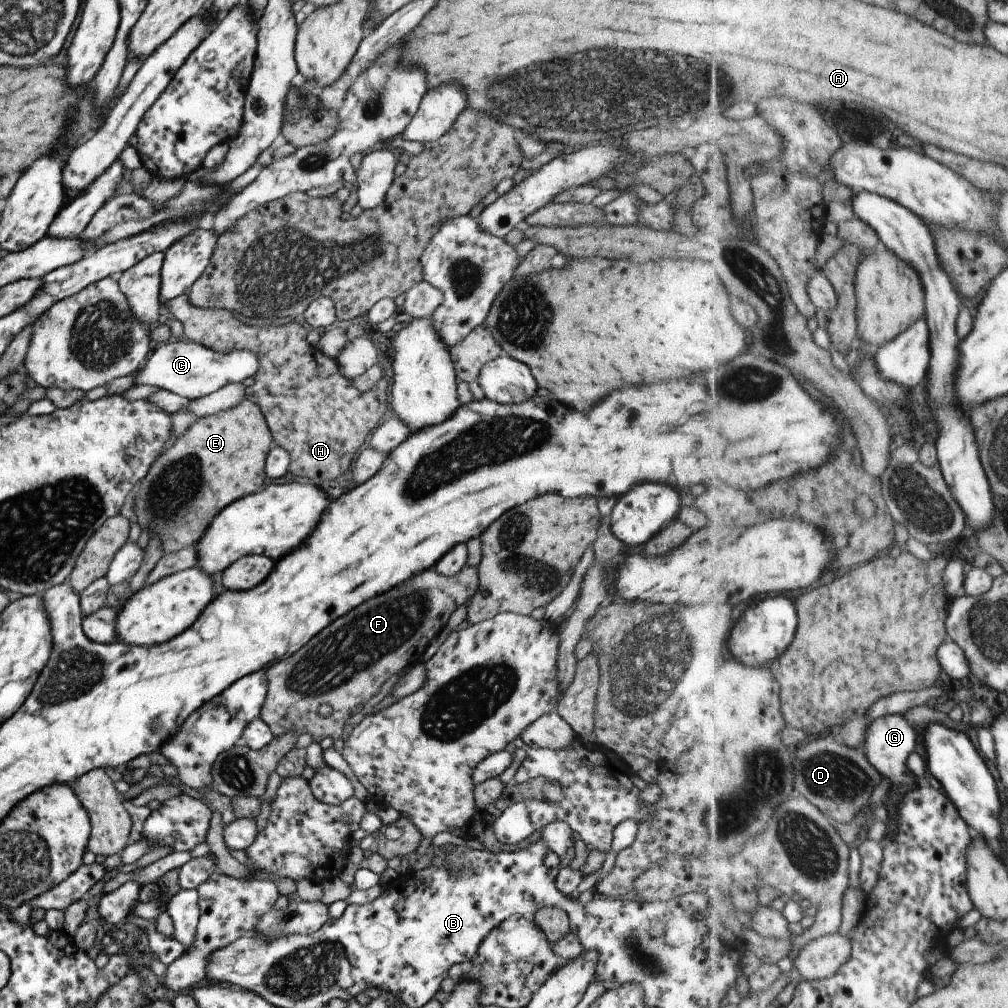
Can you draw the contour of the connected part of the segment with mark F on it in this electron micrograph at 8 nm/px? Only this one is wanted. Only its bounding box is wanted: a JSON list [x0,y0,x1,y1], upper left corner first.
[258,566,479,742]

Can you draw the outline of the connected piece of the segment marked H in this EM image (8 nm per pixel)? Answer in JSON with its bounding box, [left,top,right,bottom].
[166,293,388,480]

